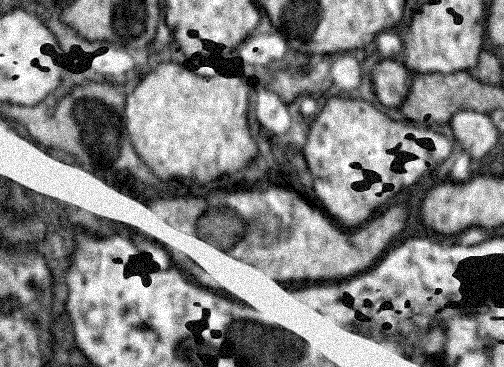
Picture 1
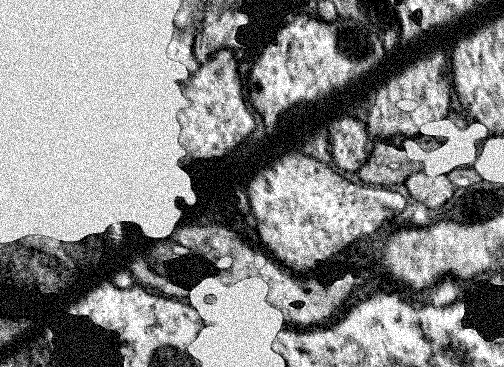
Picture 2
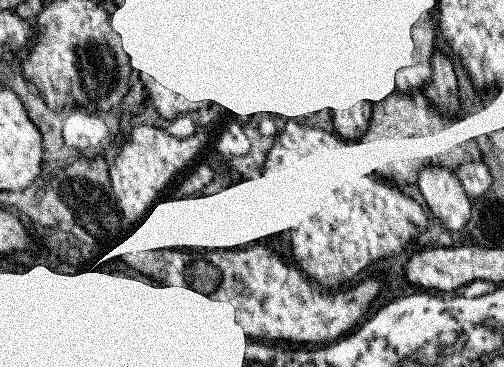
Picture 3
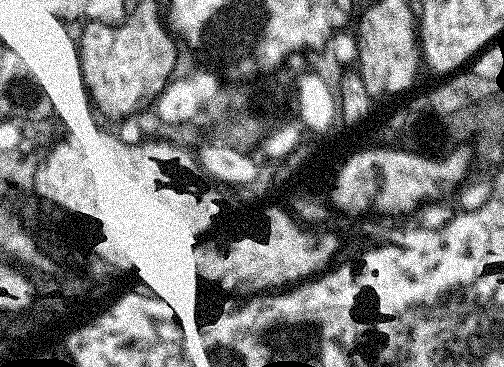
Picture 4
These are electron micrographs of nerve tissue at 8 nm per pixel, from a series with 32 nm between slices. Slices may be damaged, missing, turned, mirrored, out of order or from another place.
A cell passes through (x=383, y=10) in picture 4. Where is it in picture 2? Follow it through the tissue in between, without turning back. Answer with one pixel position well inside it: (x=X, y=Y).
(x=410, y=86)

